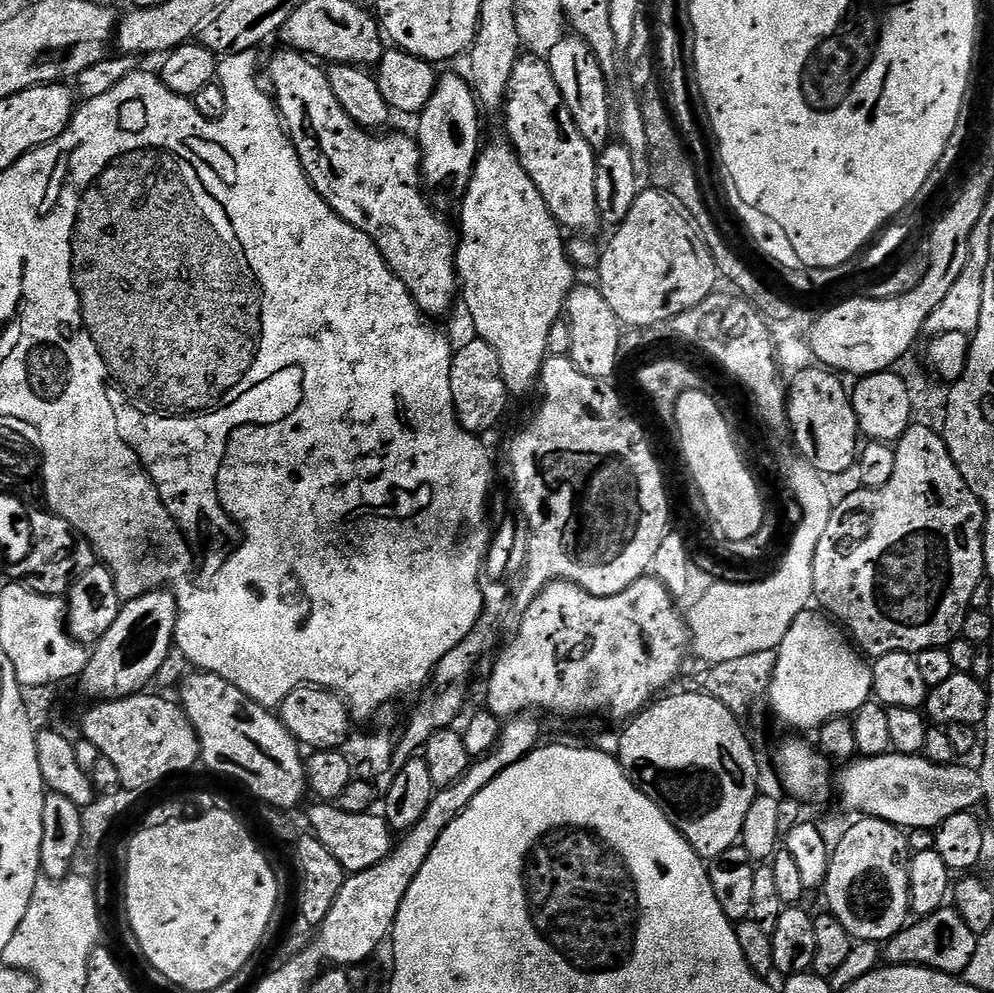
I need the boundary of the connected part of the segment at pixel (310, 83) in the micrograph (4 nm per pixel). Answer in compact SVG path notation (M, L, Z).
M283 51L268 64L268 76L272 79L271 91L280 118L284 121L294 150L314 190L343 220L350 222L350 226L362 230L362 234L375 242L390 270L406 286L406 290L412 292L414 302L425 317L437 318L443 312L450 311L452 303L458 300L458 232L432 209L431 202L424 197L419 144L411 135L378 136L382 134L373 134L356 124L334 96L327 71L315 59L302 52Z

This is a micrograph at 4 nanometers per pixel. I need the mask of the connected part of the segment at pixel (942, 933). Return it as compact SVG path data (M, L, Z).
M945 906L905 926L883 945L882 956L892 966L919 966L933 968L936 972L964 974L970 966L970 958L974 958L977 939L978 936L967 928L957 909Z

